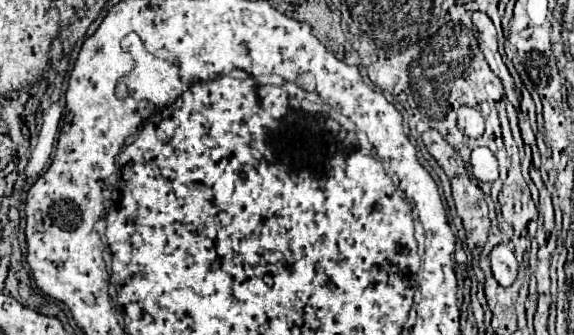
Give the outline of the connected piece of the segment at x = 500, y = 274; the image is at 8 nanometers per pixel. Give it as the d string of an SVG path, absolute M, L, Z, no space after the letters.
M498 244L490 254L490 262L492 262L492 274L496 282L500 286L512 286L518 274L518 262L512 248L506 244Z

